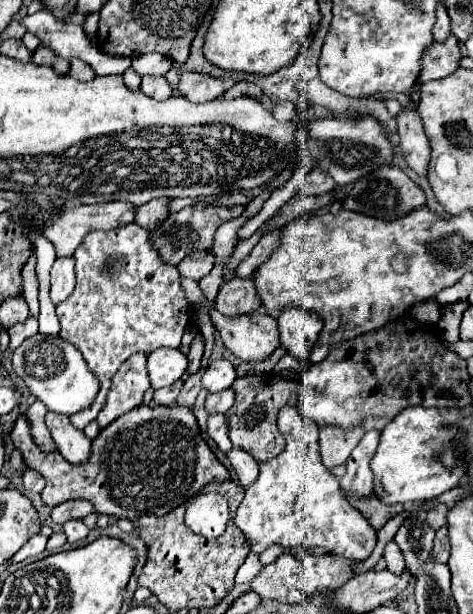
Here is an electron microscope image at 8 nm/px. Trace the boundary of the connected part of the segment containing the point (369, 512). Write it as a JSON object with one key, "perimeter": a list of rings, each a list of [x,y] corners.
{"perimeter":[[[371,496],[367,502],[365,500],[361,500],[361,502],[353,502],[353,500],[349,500],[355,508],[359,508],[361,510],[361,514],[367,518],[367,522],[375,528],[375,530],[381,530],[393,516],[397,516],[397,514],[401,514],[405,508],[401,506],[401,504],[395,504],[395,506],[387,506],[387,504],[383,504],[379,498],[375,498],[375,496]]]}

